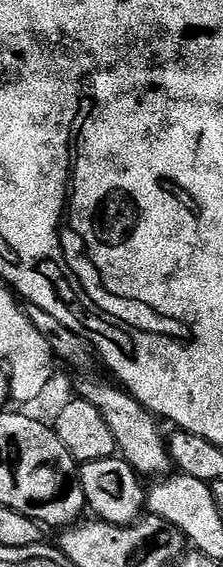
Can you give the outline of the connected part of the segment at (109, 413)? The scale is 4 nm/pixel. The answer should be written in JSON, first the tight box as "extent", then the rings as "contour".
{"extent":[76,376,171,480],"contour":[[[81,376],[76,379],[76,397],[81,398],[87,404],[95,404],[95,408],[103,412],[103,420],[107,420],[111,428],[111,436],[115,436],[117,441],[120,457],[129,462],[138,475],[146,479],[149,477],[149,480],[153,480],[158,476],[168,475],[171,470],[169,447],[166,435],[164,433],[161,435],[161,430],[157,427],[158,419],[145,410],[143,404],[139,404],[130,394],[126,394],[120,385],[112,381],[100,382],[97,378],[89,377],[93,376]]]}

